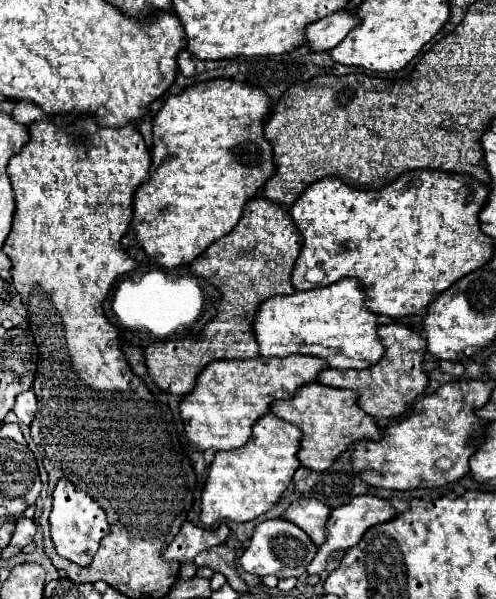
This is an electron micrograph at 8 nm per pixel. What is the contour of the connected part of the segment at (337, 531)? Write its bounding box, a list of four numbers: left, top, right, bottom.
[307,494,397,574]

